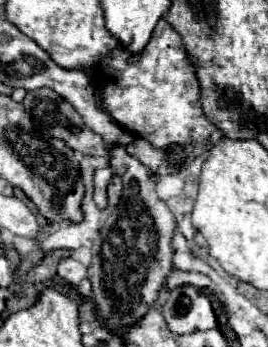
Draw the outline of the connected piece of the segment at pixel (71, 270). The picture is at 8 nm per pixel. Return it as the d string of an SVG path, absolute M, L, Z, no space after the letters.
M69 257L69 259L63 259L63 261L59 263L57 275L63 277L63 279L65 279L67 283L71 283L71 285L79 285L79 281L87 277L87 269L85 269L79 261L75 261L75 259Z

